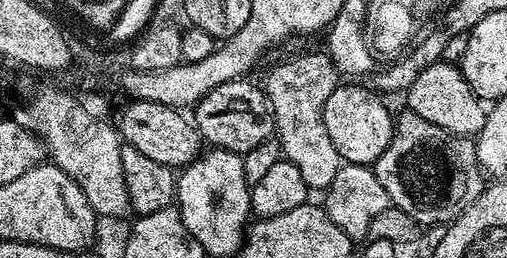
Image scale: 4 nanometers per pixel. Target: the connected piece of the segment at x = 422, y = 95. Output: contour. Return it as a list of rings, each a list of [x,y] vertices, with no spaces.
[[[436,62],[421,70],[417,82],[413,82],[413,86],[407,89],[405,99],[410,111],[425,118],[425,122],[433,122],[438,128],[444,128],[453,136],[478,137],[487,121],[484,105],[463,76],[462,67],[454,63]]]

